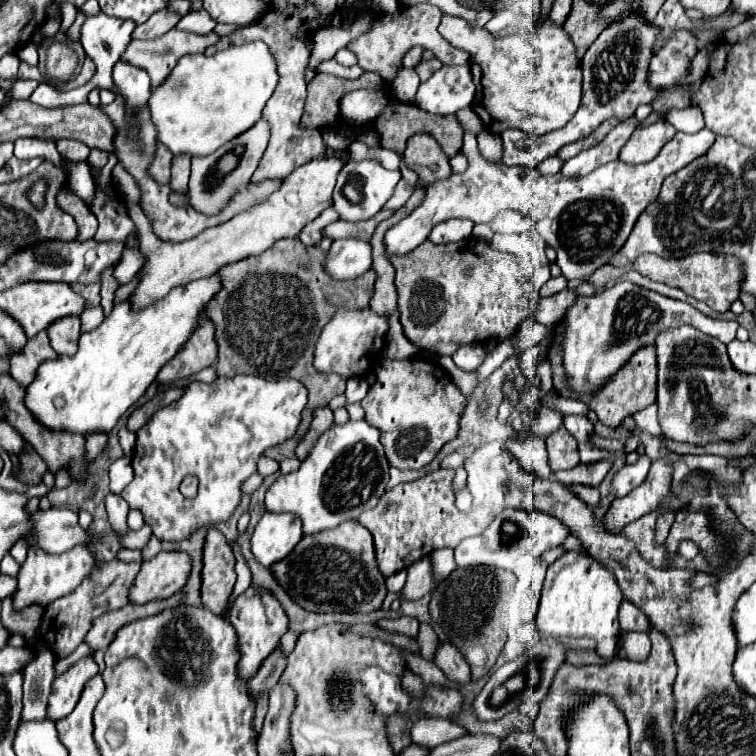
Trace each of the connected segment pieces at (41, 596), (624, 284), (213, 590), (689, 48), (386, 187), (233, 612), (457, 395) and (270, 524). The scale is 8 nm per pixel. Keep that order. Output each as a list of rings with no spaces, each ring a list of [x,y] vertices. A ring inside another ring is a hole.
[[[76,545],[60,555],[48,555],[38,547],[30,547],[28,559],[24,561],[18,573],[18,589],[14,593],[14,607],[22,609],[30,603],[38,603],[46,607],[50,601],[64,597],[66,593],[72,593],[92,573],[96,565],[98,565],[98,559],[88,545]]]
[[[620,281],[612,289],[596,293],[592,297],[578,295],[574,305],[564,313],[564,333],[560,341],[562,367],[566,373],[566,385],[578,397],[598,393],[606,381],[618,373],[626,361],[642,347],[654,345],[658,333],[674,329],[678,325],[692,325],[698,331],[716,337],[722,343],[730,343],[736,335],[738,321],[710,319],[690,303],[664,297],[654,291],[646,291],[630,281]]]
[[[210,529],[204,543],[204,569],[202,569],[202,601],[204,605],[222,615],[228,595],[236,583],[236,557],[226,541],[226,537]]]
[[[678,31],[650,61],[652,85],[674,85],[688,77],[692,59],[696,57],[696,37],[688,31]]]
[[[348,161],[348,163],[342,167],[342,171],[340,171],[338,185],[336,185],[334,195],[332,195],[332,201],[334,201],[334,207],[336,207],[338,215],[340,215],[340,219],[356,223],[356,221],[364,221],[364,219],[374,217],[374,215],[384,207],[384,203],[390,199],[390,195],[392,195],[392,191],[394,191],[394,185],[396,185],[398,181],[400,181],[400,171],[388,171],[388,169],[384,169],[378,161],[360,161],[360,163],[358,163],[358,161]],[[350,181],[354,181],[354,183],[360,187],[360,189],[358,189],[358,193],[360,193],[360,201],[358,201],[358,203],[350,203],[350,201],[344,197],[344,193],[342,193],[344,185],[350,183]]]
[[[248,587],[230,607],[228,621],[234,625],[238,633],[238,677],[242,681],[248,681],[256,675],[262,661],[278,647],[280,637],[288,631],[288,617],[280,603],[260,587]],[[270,607],[270,609],[268,609]]]
[[[380,359],[376,365],[376,383],[362,399],[366,419],[382,431],[382,445],[390,465],[398,469],[422,469],[444,443],[456,437],[464,395],[448,377],[438,377],[434,369],[424,371],[424,359],[392,361]]]
[[[264,513],[252,535],[252,555],[264,567],[282,561],[302,539],[302,523],[292,513]]]

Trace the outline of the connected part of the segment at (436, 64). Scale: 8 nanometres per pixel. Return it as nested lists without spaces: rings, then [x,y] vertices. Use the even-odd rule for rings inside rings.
[[[436,58],[422,61],[422,63],[416,67],[416,73],[418,73],[422,82],[425,82],[432,76],[433,72],[442,67],[442,65],[443,64]]]

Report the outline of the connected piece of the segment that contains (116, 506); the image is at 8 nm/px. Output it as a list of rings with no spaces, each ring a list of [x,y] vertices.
[[[110,494],[106,497],[106,511],[110,517],[110,525],[118,531],[118,535],[126,535],[128,533],[128,525],[126,525],[126,515],[128,515],[128,505],[120,495]]]

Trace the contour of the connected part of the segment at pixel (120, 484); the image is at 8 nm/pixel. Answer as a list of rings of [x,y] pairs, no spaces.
[[[120,457],[110,465],[110,491],[122,493],[124,487],[132,481],[134,471],[130,465],[130,457]]]

